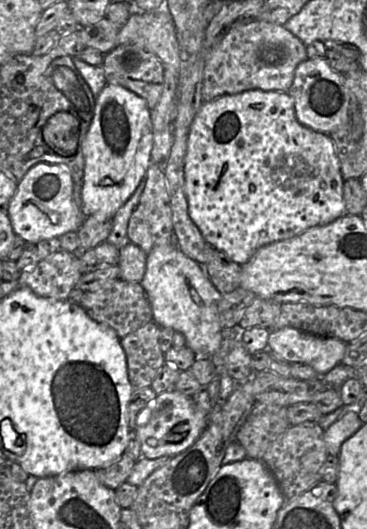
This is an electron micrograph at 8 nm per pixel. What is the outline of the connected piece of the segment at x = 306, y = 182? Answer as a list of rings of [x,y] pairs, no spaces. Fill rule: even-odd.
[[[247,90],[242,93],[222,95],[211,101],[204,102],[195,115],[188,133],[184,178],[188,213],[191,220],[210,246],[225,253],[239,265],[246,264],[256,251],[264,245],[297,236],[308,229],[329,224],[345,215],[343,200],[344,180],[334,144],[329,135],[314,131],[297,120],[293,98],[287,92]]]

